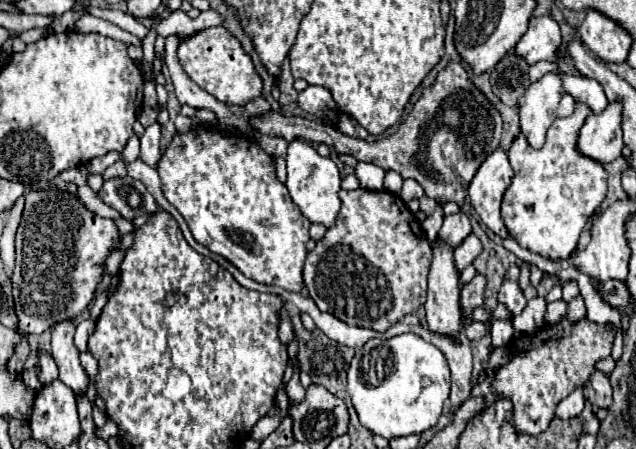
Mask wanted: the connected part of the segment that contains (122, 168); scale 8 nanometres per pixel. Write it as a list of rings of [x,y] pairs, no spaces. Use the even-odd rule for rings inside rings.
[[[118,160],[116,164],[112,164],[110,168],[106,168],[106,172],[102,174],[104,180],[112,180],[112,178],[124,178],[126,176],[126,164],[122,160]]]

